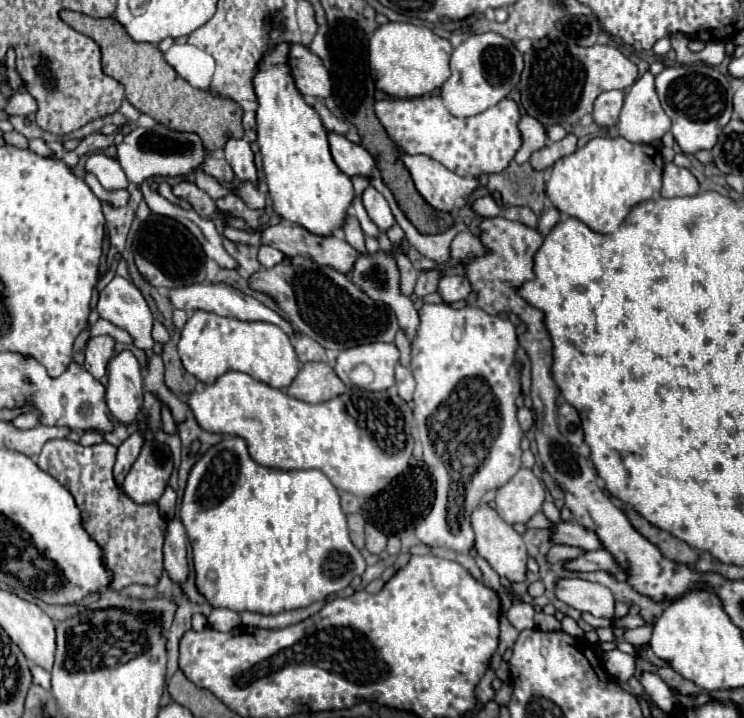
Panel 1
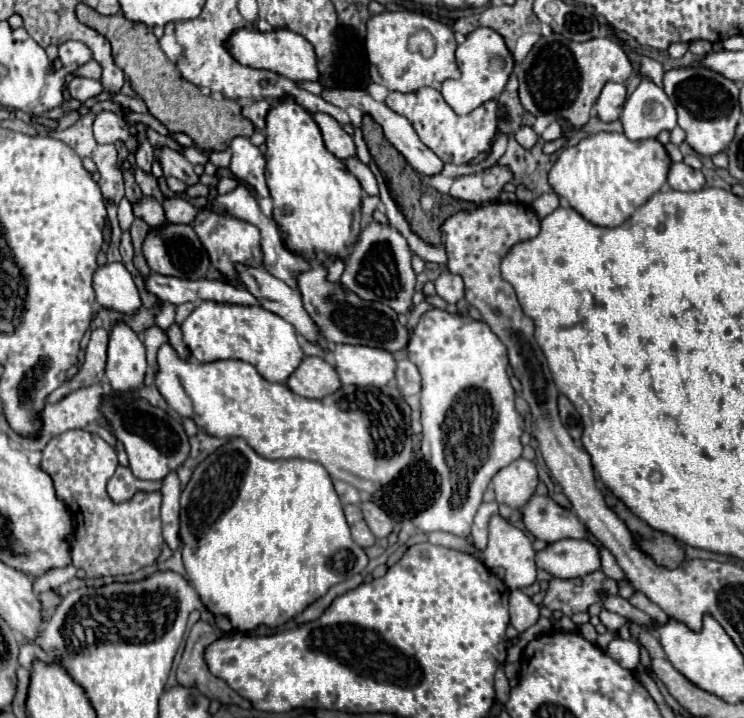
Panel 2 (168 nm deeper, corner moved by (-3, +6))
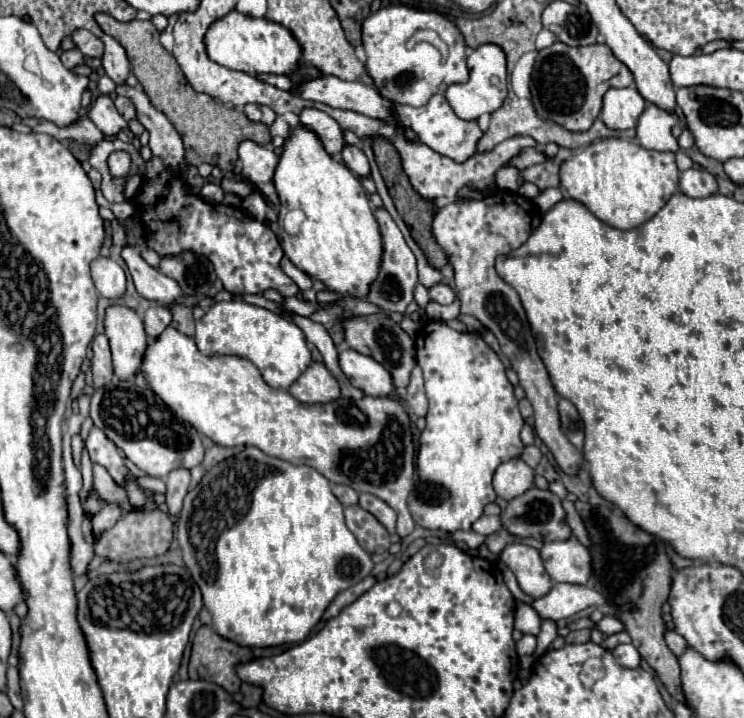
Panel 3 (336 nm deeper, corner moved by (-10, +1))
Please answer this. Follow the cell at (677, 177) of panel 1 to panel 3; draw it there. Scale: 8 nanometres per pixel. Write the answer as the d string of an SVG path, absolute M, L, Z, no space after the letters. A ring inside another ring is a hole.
M687 169L681 173L679 191L687 197L709 197L717 193L717 179L701 169Z

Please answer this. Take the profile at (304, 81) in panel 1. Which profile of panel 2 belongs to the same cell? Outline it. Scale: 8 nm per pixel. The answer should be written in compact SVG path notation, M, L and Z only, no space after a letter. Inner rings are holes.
M242 28L230 36L230 40L226 42L226 48L232 52L232 56L240 64L246 64L252 68L272 70L272 72L278 72L296 82L304 82L304 80L318 82L318 78L320 78L318 58L316 58L312 44L308 40L304 40L304 36L290 32L286 28L272 30L272 32L258 32L254 28Z

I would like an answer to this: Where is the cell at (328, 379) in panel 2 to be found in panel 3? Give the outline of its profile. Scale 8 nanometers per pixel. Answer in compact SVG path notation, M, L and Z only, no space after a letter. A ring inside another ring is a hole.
M311 363L289 393L303 403L331 403L339 397L339 385L323 363Z

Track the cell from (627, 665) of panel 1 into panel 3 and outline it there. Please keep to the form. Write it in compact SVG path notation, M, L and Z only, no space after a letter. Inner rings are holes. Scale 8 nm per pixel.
M617 645L611 653L613 653L613 657L619 661L619 665L629 667L629 669L639 667L641 657L639 657L639 651L637 651L633 645Z

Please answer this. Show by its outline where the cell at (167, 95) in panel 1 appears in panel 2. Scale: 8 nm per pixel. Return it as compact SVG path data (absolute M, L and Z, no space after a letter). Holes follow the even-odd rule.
M86 4L76 6L76 16L82 24L94 28L112 44L114 64L124 70L132 90L146 102L148 112L170 132L186 132L194 144L204 150L226 150L234 136L254 134L254 126L242 116L238 102L228 98L218 102L212 96L202 94L202 90L192 82L184 80L176 64L170 62L164 52L160 52L156 36L144 24L130 22L122 14L102 16Z

